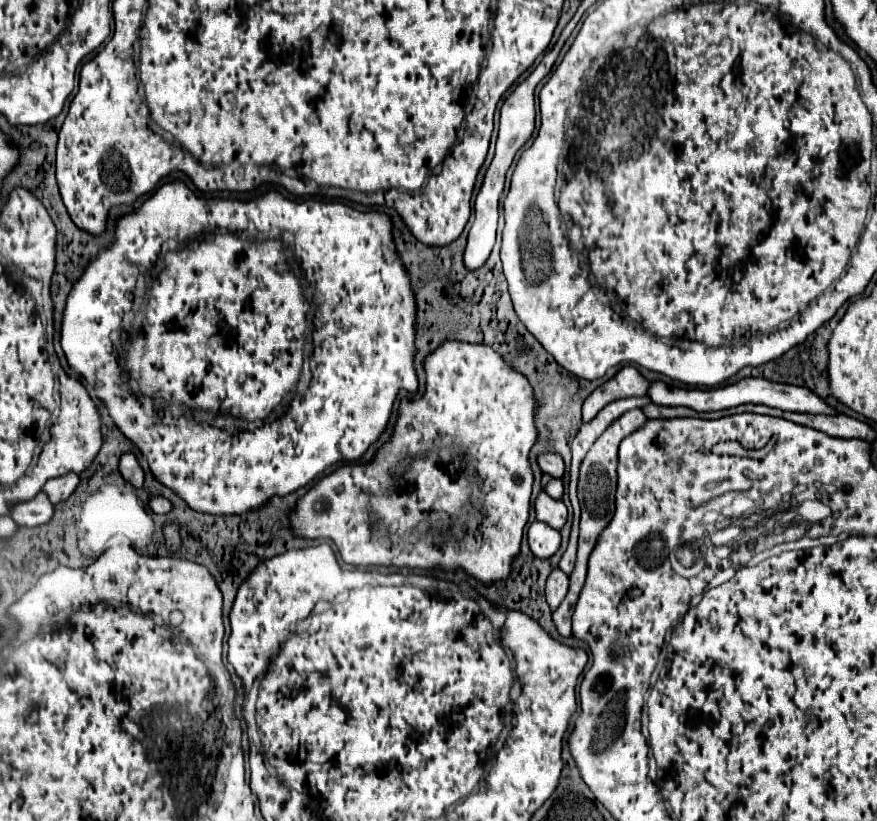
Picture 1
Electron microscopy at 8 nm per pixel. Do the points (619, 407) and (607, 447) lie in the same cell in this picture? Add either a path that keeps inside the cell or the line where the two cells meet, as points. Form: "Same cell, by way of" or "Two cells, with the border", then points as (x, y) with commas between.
Two cells, with the border (578, 476), (579, 467), (584, 456), (592, 447), (592, 444), (606, 431), (606, 428), (628, 410), (641, 409)

